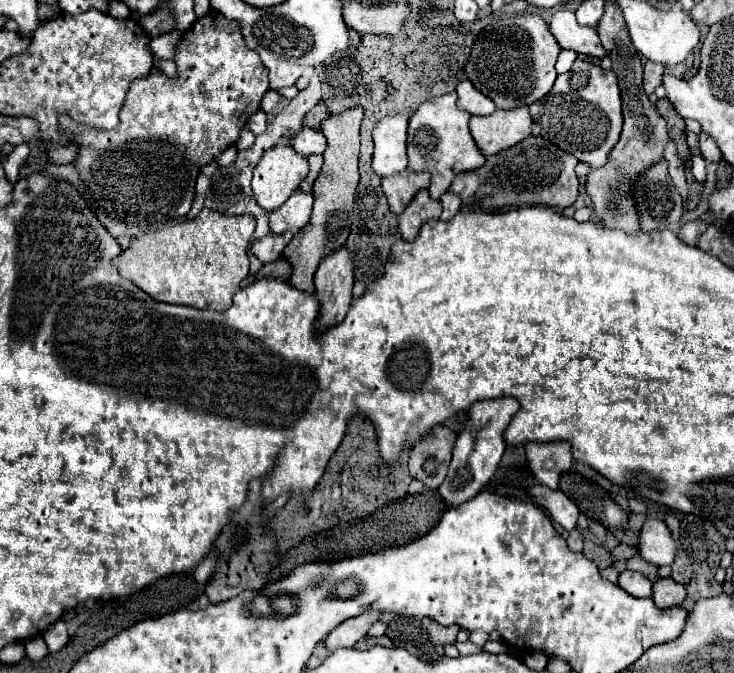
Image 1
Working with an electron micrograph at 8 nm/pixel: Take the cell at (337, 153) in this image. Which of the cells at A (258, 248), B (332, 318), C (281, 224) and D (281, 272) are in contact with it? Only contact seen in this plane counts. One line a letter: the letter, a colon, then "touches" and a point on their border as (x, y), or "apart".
A: touches (286, 246)
B: touches (319, 265)
C: touches (310, 214)
D: touches (290, 266)

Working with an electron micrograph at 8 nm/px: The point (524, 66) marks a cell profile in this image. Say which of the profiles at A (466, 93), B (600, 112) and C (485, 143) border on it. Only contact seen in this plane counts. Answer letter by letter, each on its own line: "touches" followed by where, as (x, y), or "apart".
A: touches (482, 92)
B: touches (547, 93)
C: touches (512, 108)

